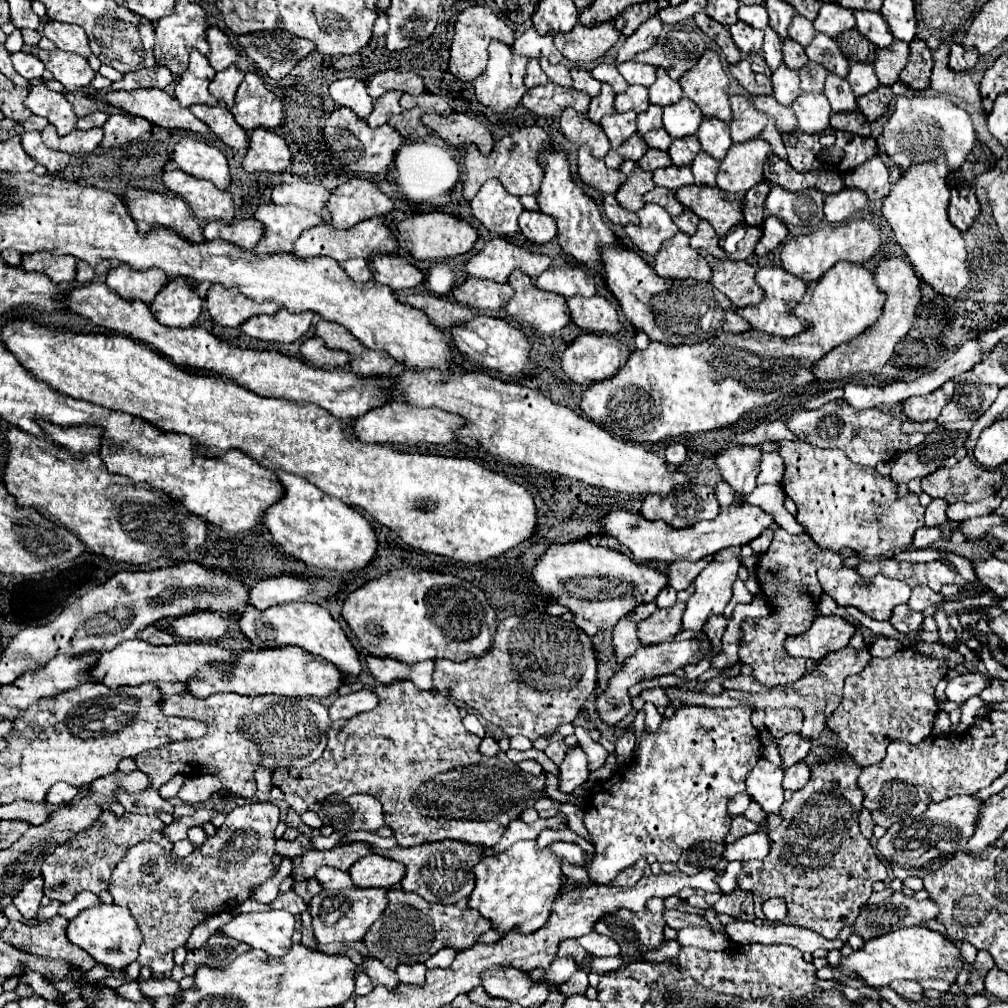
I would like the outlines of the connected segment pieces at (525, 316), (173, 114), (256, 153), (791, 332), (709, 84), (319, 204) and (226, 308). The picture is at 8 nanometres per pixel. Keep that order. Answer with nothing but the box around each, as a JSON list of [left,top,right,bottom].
[[506,270,570,332],[96,88,210,134],[244,128,290,172],[736,268,808,338],[680,50,730,122],[272,182,330,222],[206,286,278,328]]

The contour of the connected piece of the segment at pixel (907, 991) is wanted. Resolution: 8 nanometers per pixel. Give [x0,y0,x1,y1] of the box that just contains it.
[890,980,924,1002]

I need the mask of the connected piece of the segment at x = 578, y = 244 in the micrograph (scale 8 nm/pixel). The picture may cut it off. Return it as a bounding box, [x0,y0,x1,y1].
[536,152,616,270]

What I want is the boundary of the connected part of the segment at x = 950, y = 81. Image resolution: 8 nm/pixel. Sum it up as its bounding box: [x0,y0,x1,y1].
[930,44,982,110]

